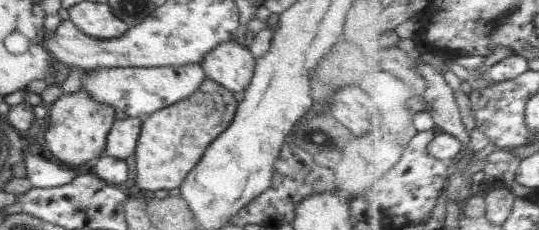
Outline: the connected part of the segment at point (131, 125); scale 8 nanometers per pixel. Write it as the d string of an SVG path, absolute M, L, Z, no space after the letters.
M134 117L124 120L115 119L107 137L104 155L126 161L135 152L135 147L141 132L141 121Z

